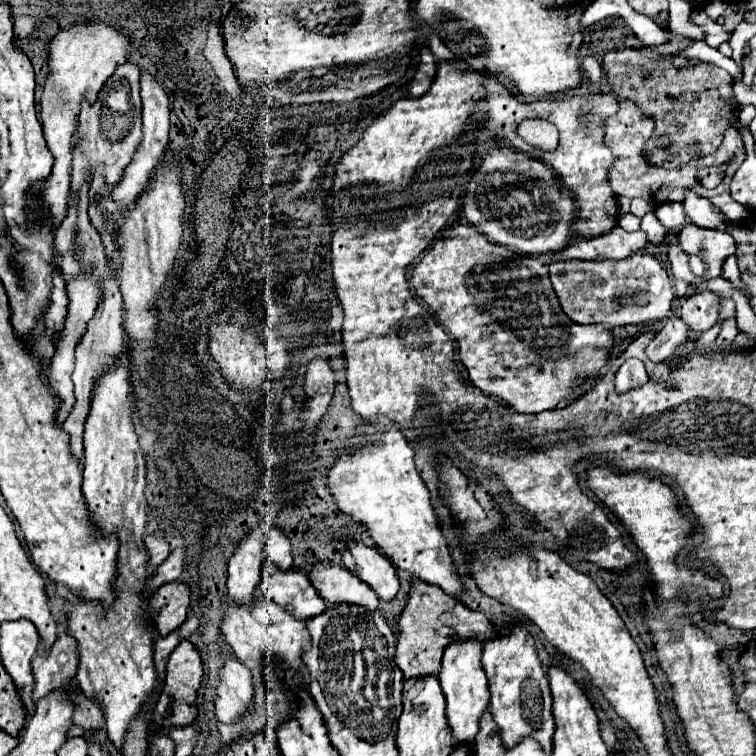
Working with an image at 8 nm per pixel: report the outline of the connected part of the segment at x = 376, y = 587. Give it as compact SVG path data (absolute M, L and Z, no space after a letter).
M349 544L343 554L349 572L361 578L383 602L391 602L399 590L399 580L391 560L365 544Z

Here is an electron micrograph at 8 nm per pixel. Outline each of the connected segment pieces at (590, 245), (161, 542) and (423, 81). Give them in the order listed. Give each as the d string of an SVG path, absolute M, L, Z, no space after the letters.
M615 226L613 232L591 238L591 240L573 240L567 248L553 252L553 258L581 258L581 260L611 260L627 258L633 252L641 252L647 246L647 234L625 232L621 226Z
M149 534L145 538L145 546L147 546L147 552L149 552L149 564L153 568L157 568L159 564L163 564L169 554L171 554L171 546L169 542L165 540L165 536L155 536L155 534Z
M421 48L419 50L419 58L421 58L421 62L419 62L419 66L417 66L417 70L415 70L415 76L413 76L413 80L407 84L409 86L409 94L411 96L421 96L421 94L425 94L425 90L429 90L429 86L431 86L431 82L433 82L433 76L435 76L435 58L433 58L433 54L431 54L431 50L429 48Z

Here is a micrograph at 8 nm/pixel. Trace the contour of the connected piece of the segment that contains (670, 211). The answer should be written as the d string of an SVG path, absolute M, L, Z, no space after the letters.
M673 202L673 204L665 204L665 206L657 206L655 208L655 216L657 220L671 232L671 230L677 230L681 226L687 224L687 216L683 212L683 206L679 202Z

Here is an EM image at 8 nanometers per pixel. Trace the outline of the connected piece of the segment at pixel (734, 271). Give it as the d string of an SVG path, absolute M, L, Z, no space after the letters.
M733 256L733 258L725 258L725 266L723 266L723 278L731 280L731 282L733 282L733 286L741 288L741 290L747 294L747 288L743 286L743 282L741 282L741 278L739 278L739 268L737 268L737 258L735 258L735 256Z

